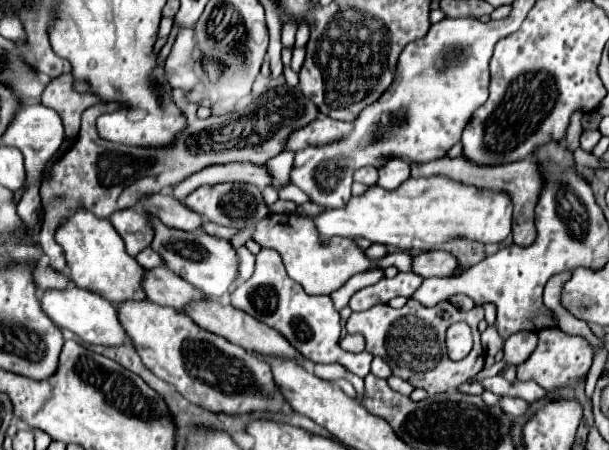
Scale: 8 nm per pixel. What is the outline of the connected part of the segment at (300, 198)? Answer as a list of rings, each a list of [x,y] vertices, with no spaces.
[[[287,184],[287,186],[278,187],[279,198],[285,198],[285,200],[293,200],[295,204],[305,204],[309,198],[293,184]]]

